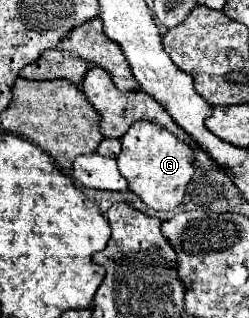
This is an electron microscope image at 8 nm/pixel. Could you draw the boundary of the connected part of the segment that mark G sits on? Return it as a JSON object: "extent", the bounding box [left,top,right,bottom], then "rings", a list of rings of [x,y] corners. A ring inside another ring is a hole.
{"extent":[117,121,195,211],"rings":[[[135,121],[121,137],[121,143],[123,151],[117,157],[117,163],[119,171],[129,181],[129,189],[155,211],[175,209],[181,203],[185,187],[195,173],[191,145],[185,145],[185,141],[151,121]]]}

